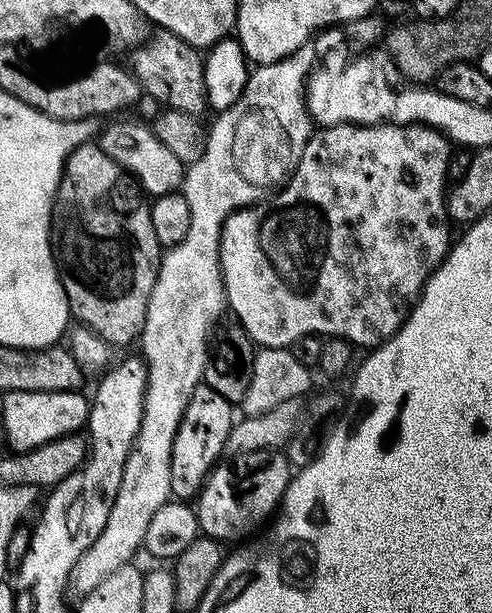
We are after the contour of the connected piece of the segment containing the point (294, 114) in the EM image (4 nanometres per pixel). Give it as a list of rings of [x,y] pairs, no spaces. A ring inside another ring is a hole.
[[[307,42],[276,62],[257,65],[249,73],[247,84],[237,102],[214,116],[214,125],[211,123],[206,133],[204,154],[200,154],[197,162],[185,169],[184,183],[180,191],[188,202],[188,211],[192,214],[192,219],[188,221],[188,234],[184,234],[184,242],[163,251],[162,265],[158,271],[156,286],[152,286],[152,298],[148,298],[148,314],[144,318],[144,330],[140,337],[140,356],[146,361],[146,393],[140,430],[134,440],[134,449],[126,459],[120,478],[120,490],[116,494],[116,502],[112,502],[108,522],[104,522],[100,538],[96,538],[96,542],[92,542],[88,550],[84,550],[80,562],[76,562],[70,575],[70,588],[78,591],[79,597],[87,596],[89,592],[96,590],[96,586],[100,586],[100,582],[104,582],[104,578],[108,578],[112,570],[120,570],[120,566],[135,559],[138,548],[140,552],[150,536],[152,514],[166,507],[171,499],[170,463],[174,436],[178,433],[182,415],[192,394],[203,383],[208,345],[216,328],[214,323],[221,318],[222,311],[225,313],[228,308],[226,287],[220,270],[222,227],[232,213],[265,201],[273,196],[277,189],[285,188],[296,166],[300,166],[304,146],[312,135],[312,121],[310,113],[306,110],[306,87],[320,60],[320,55],[318,56],[312,45],[313,43]]]

